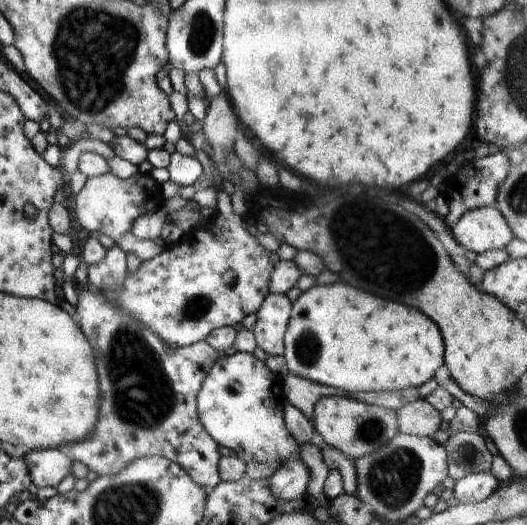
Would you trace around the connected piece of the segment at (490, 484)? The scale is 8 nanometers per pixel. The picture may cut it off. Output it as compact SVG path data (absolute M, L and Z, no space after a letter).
M478 472L467 475L455 481L453 502L473 504L484 501L501 484L491 472Z

